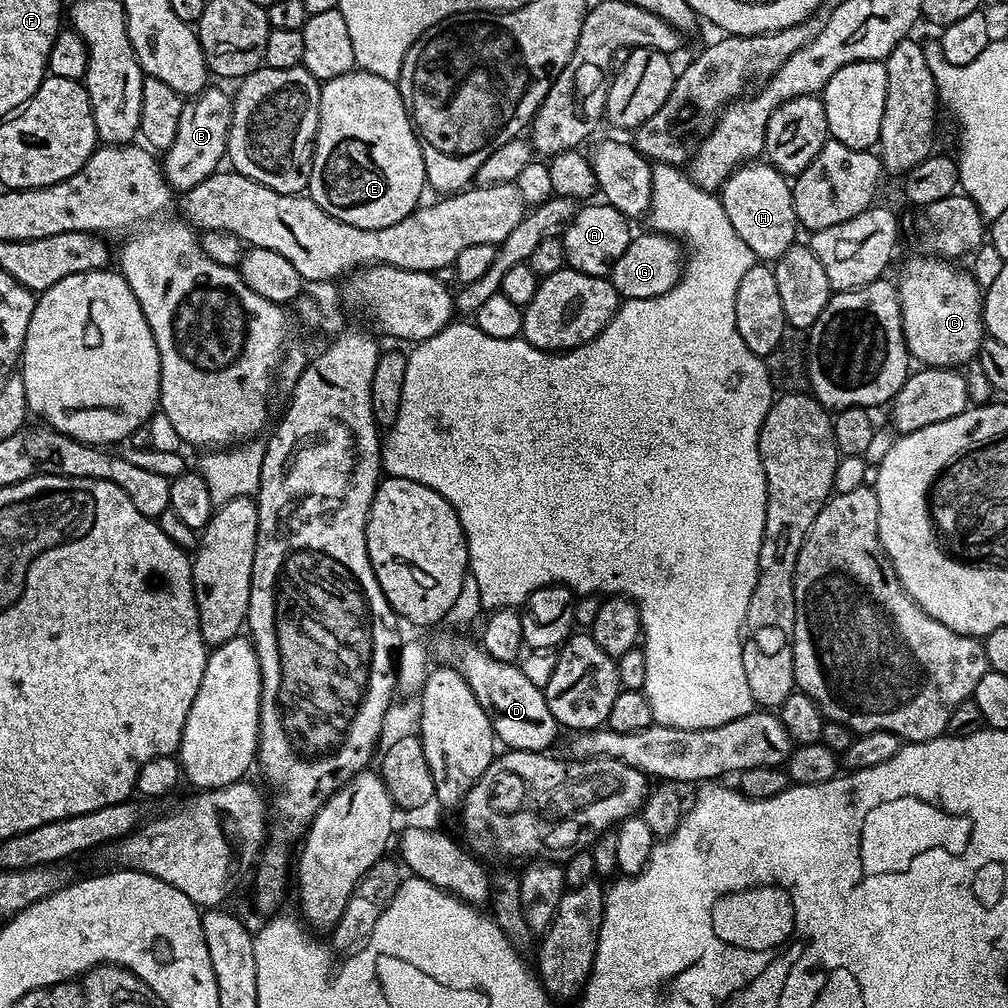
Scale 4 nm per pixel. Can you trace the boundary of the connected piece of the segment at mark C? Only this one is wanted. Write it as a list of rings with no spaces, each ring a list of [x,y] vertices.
[[[932,254],[916,256],[904,264],[900,280],[896,284],[896,293],[902,310],[902,330],[908,347],[909,357],[913,361],[929,368],[956,368],[967,365],[977,359],[980,343],[986,338],[984,330],[984,298],[982,290],[974,282],[971,271],[959,272],[956,264]]]

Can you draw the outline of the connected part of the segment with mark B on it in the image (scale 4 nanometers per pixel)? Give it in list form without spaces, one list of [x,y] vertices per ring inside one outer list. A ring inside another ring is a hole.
[[[205,87],[203,92],[191,97],[178,118],[178,132],[174,142],[162,153],[164,179],[177,193],[189,192],[225,163],[228,135],[232,121],[232,96],[220,88]],[[221,163],[221,164],[220,164]]]

